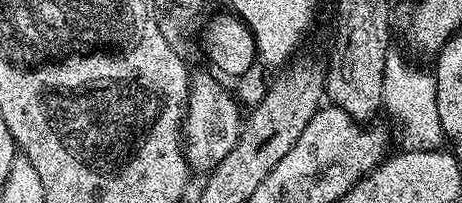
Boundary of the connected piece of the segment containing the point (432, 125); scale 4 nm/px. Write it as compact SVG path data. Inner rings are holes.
M389 53L382 76L382 106L394 121L400 122L400 134L409 150L434 150L445 141L442 120L438 120L438 92L431 73L416 72L402 55Z

